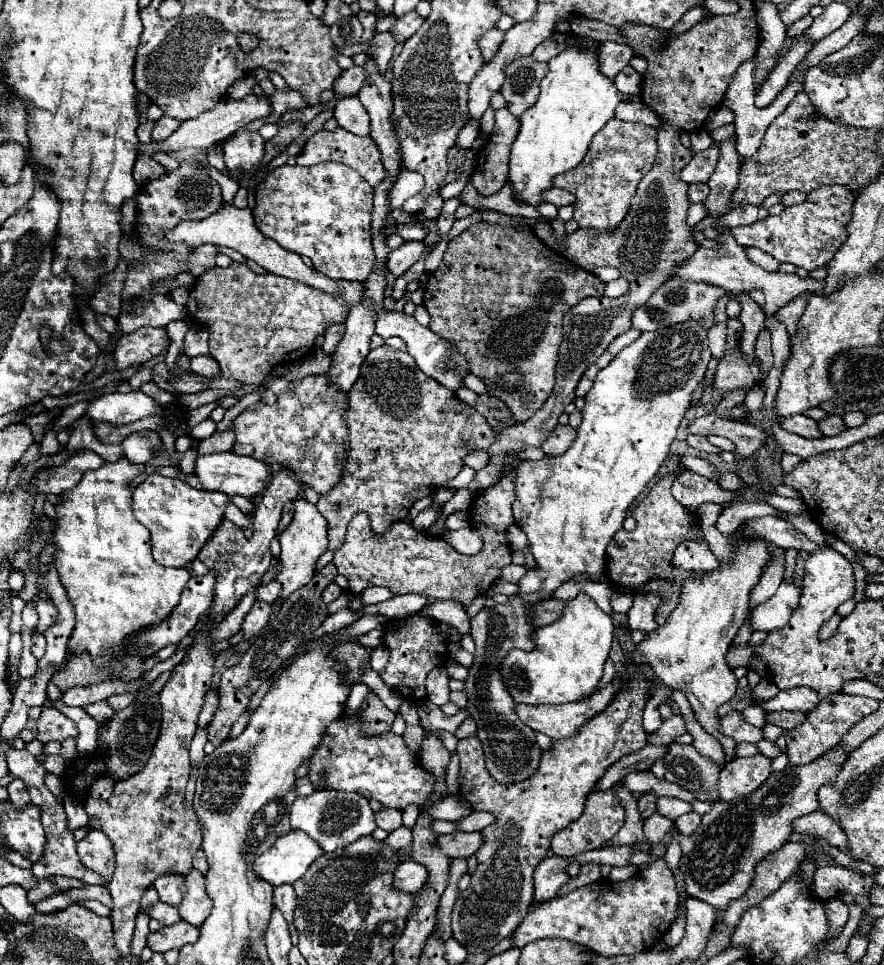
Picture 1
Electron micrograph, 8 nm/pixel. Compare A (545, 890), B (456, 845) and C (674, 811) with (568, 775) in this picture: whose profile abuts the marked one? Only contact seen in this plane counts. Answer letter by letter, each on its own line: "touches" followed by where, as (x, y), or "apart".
A: touches (534, 873)
B: touches (483, 842)
C: apart

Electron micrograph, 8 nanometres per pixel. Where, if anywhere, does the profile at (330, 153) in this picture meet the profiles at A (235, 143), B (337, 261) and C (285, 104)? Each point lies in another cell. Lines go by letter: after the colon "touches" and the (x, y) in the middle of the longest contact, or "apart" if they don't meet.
A: apart
B: touches (341, 163)
C: apart

